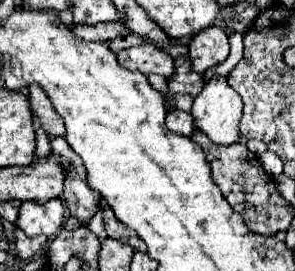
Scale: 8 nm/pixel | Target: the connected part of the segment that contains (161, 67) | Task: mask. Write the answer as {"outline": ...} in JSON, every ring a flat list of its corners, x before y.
{"outline":[[141,44,141,46,119,50,117,60,127,70,139,70,143,74,153,72,165,78,173,74,173,58,153,44]]}

